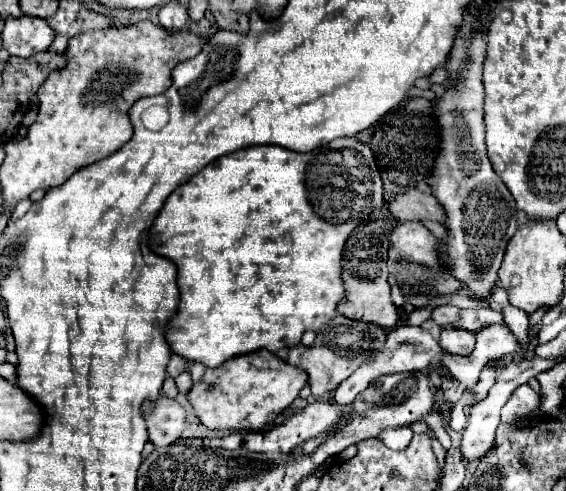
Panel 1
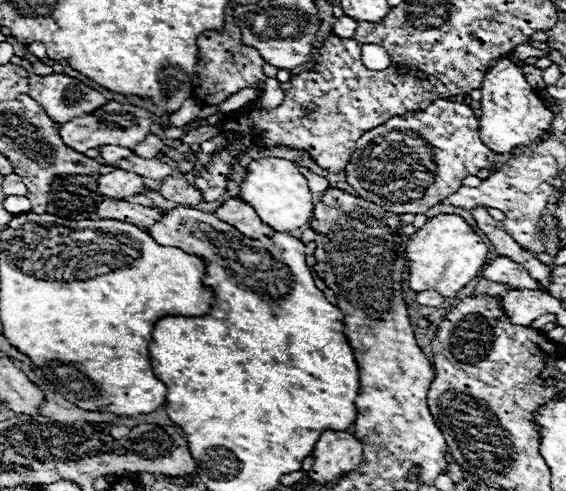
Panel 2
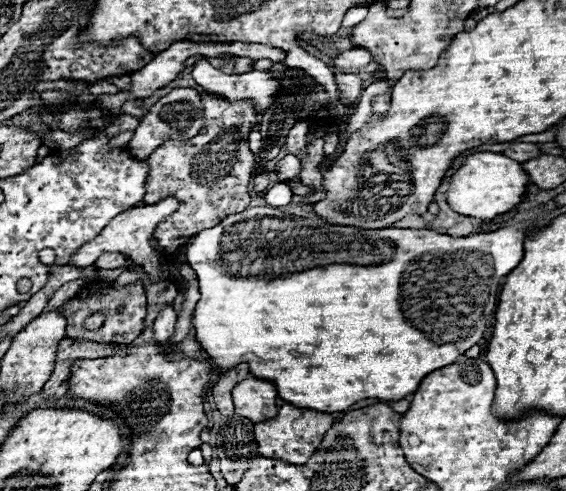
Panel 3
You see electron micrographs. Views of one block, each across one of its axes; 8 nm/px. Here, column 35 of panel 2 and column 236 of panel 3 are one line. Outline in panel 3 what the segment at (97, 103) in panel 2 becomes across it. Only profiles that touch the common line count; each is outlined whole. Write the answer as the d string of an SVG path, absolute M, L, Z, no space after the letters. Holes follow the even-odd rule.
M204 56L196 60L192 78L196 84L204 86L204 90L212 90L212 94L220 94L224 98L248 98L256 102L256 114L258 124L260 116L268 110L268 106L274 102L274 96L280 92L282 84L280 78L274 78L268 70L250 70L244 74L224 74L218 68L214 68Z

